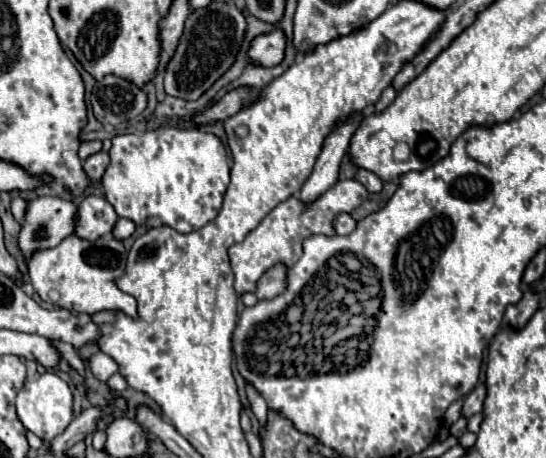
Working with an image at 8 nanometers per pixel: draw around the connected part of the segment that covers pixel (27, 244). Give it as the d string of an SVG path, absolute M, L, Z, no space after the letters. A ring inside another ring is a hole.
M37 197L27 205L25 225L19 233L23 257L37 249L57 247L65 237L73 235L73 217L77 207L61 197Z

